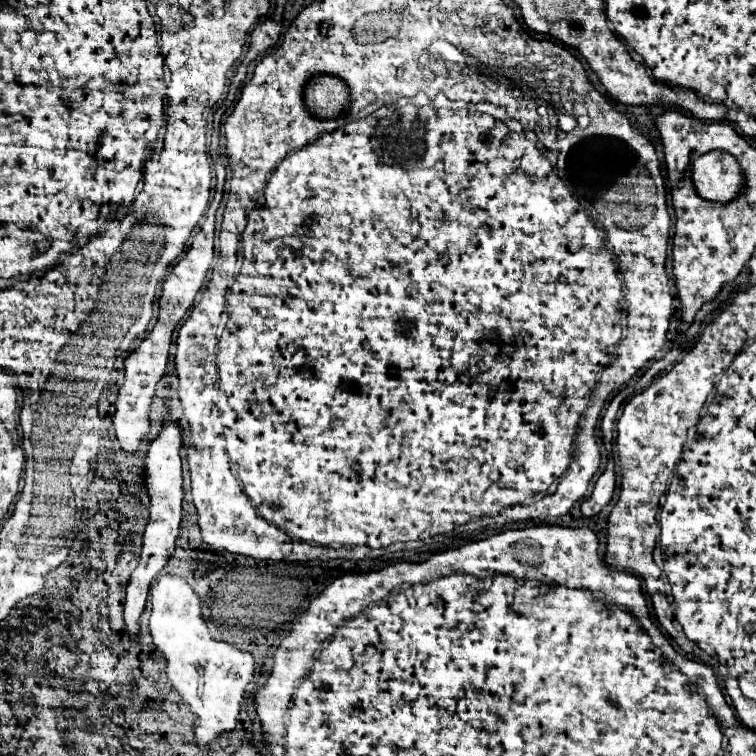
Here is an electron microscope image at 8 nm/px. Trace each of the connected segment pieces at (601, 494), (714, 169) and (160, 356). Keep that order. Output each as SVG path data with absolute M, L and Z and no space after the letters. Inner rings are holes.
M609 456L602 476L600 476L600 478L596 480L596 484L594 484L592 496L582 502L582 514L584 514L584 516L588 516L588 518L590 518L590 516L596 516L596 514L612 500L616 486L615 478L614 459L612 456Z
M712 150L692 164L692 182L698 196L714 204L728 204L746 188L738 160L722 150Z
M156 320L152 332L146 334L146 338L140 342L138 348L134 348L128 358L124 360L124 384L118 390L116 400L116 412L112 416L112 424L116 428L116 438L124 452L136 454L138 444L148 436L150 432L150 406L152 398L156 394L156 384L166 374L166 362L168 362L168 350L172 344L172 332L176 330L180 320Z

